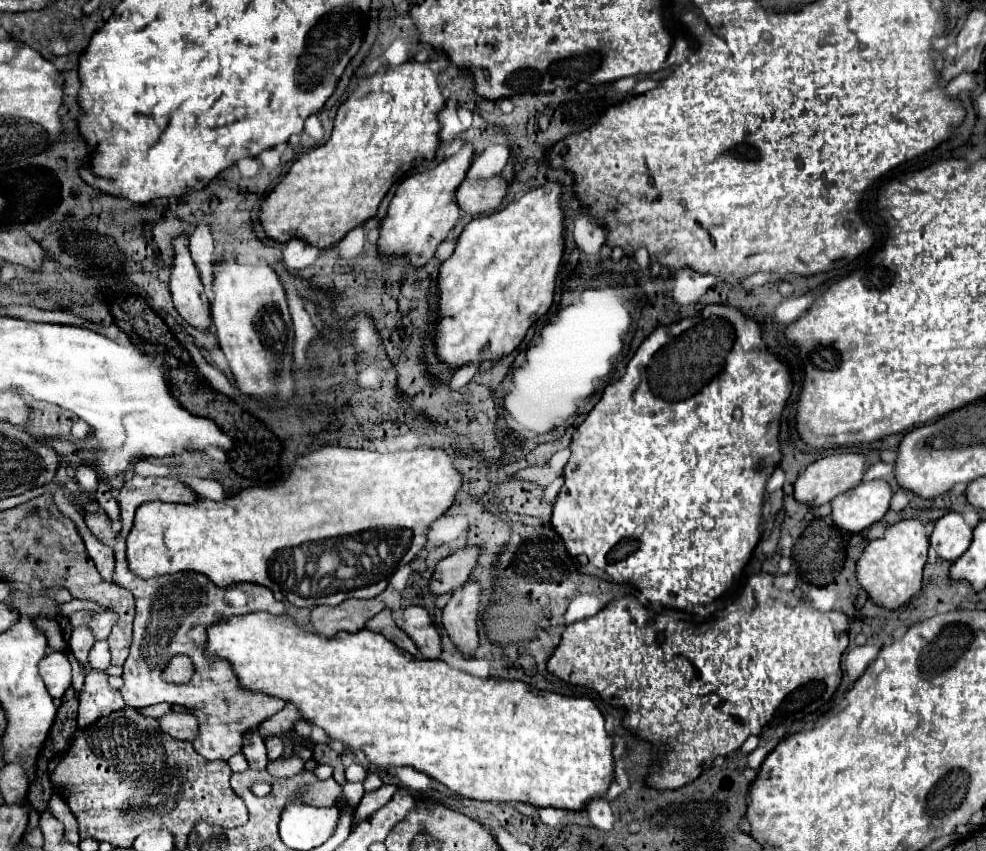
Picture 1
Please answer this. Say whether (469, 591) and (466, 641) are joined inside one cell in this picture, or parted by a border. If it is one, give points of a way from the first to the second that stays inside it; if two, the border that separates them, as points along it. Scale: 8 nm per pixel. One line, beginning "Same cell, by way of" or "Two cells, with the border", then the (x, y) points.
Same cell, by way of (461, 609), (460, 627)

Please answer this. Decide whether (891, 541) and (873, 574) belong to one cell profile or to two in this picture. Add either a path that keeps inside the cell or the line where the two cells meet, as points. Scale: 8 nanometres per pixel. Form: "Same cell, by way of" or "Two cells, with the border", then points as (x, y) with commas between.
Same cell, by way of (887, 560)

